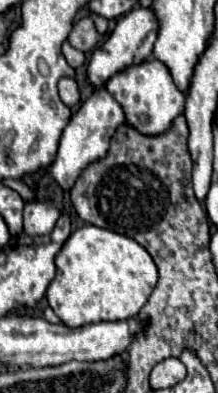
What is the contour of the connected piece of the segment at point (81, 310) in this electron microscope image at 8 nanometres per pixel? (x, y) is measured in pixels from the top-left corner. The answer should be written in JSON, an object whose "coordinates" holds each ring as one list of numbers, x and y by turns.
{"coordinates":[[91,224,69,236,55,264,57,274,47,288,47,302,61,322,71,328,137,316,157,282,157,266,143,246,133,238]]}

